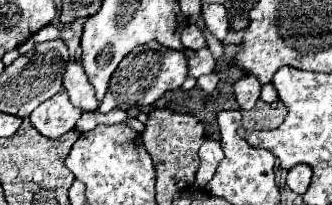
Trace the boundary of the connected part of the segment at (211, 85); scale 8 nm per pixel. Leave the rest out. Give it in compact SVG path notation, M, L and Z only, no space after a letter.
M209 73L209 75L197 79L197 85L199 85L203 91L207 91L207 93L211 93L211 91L217 87L217 83L219 83L219 75L217 75L217 73Z

